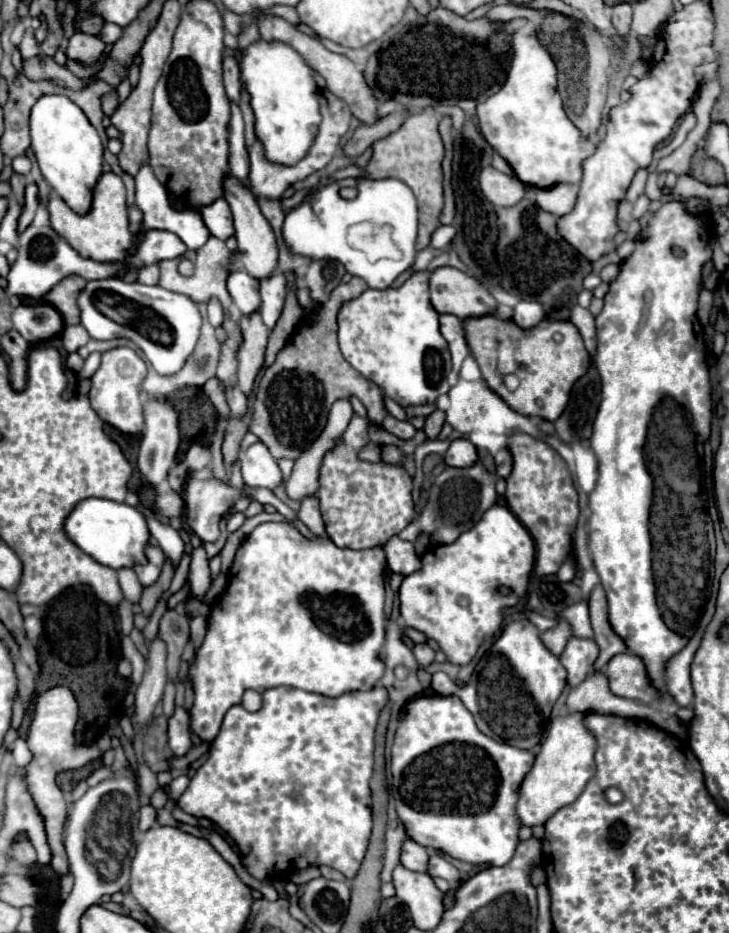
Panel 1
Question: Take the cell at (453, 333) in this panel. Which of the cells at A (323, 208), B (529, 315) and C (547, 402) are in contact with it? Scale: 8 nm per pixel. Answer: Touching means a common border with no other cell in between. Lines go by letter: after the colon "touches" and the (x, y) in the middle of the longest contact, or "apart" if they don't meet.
A: apart
B: apart
C: touches (465, 337)

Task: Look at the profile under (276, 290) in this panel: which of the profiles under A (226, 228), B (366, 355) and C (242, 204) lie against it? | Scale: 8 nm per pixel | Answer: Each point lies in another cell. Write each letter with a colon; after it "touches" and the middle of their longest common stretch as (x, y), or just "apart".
A: apart
B: apart
C: touches (267, 276)

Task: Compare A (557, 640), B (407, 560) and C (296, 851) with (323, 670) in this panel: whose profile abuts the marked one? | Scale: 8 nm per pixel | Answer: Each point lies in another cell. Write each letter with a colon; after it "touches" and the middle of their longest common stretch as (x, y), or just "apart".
A: apart
B: touches (385, 556)
C: touches (318, 692)

